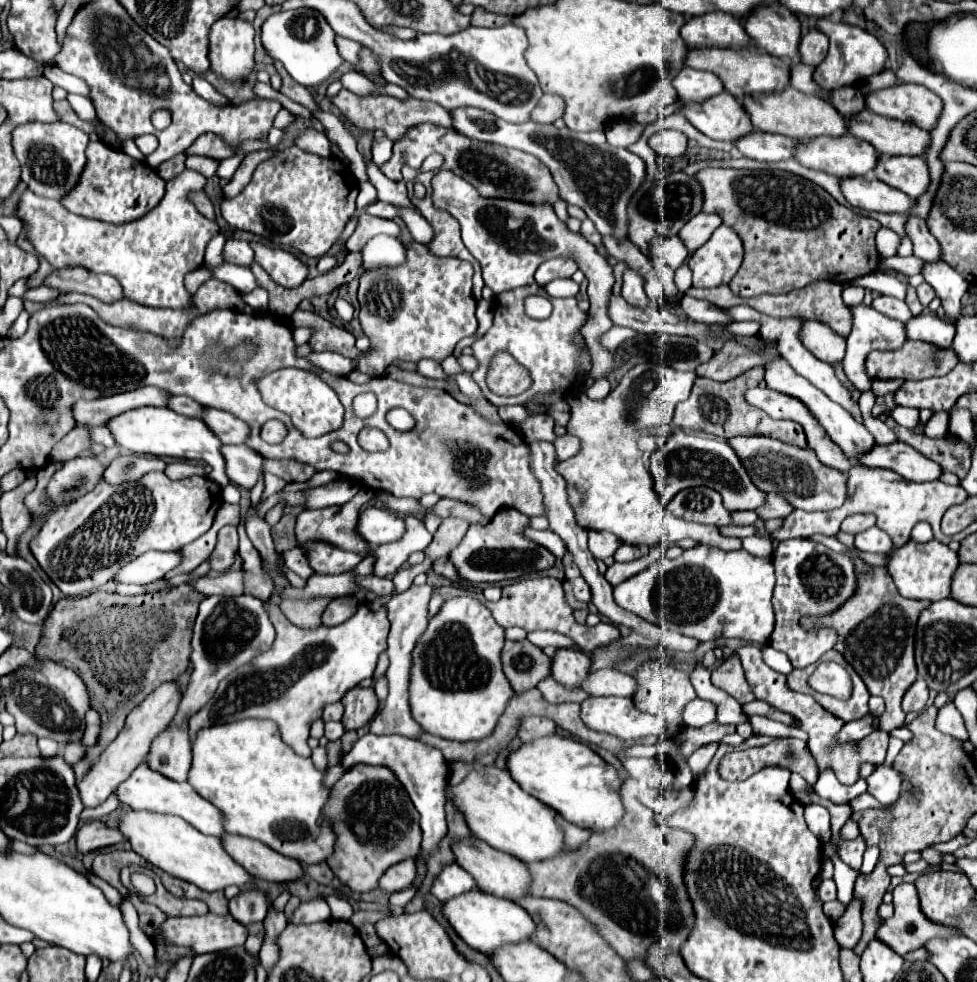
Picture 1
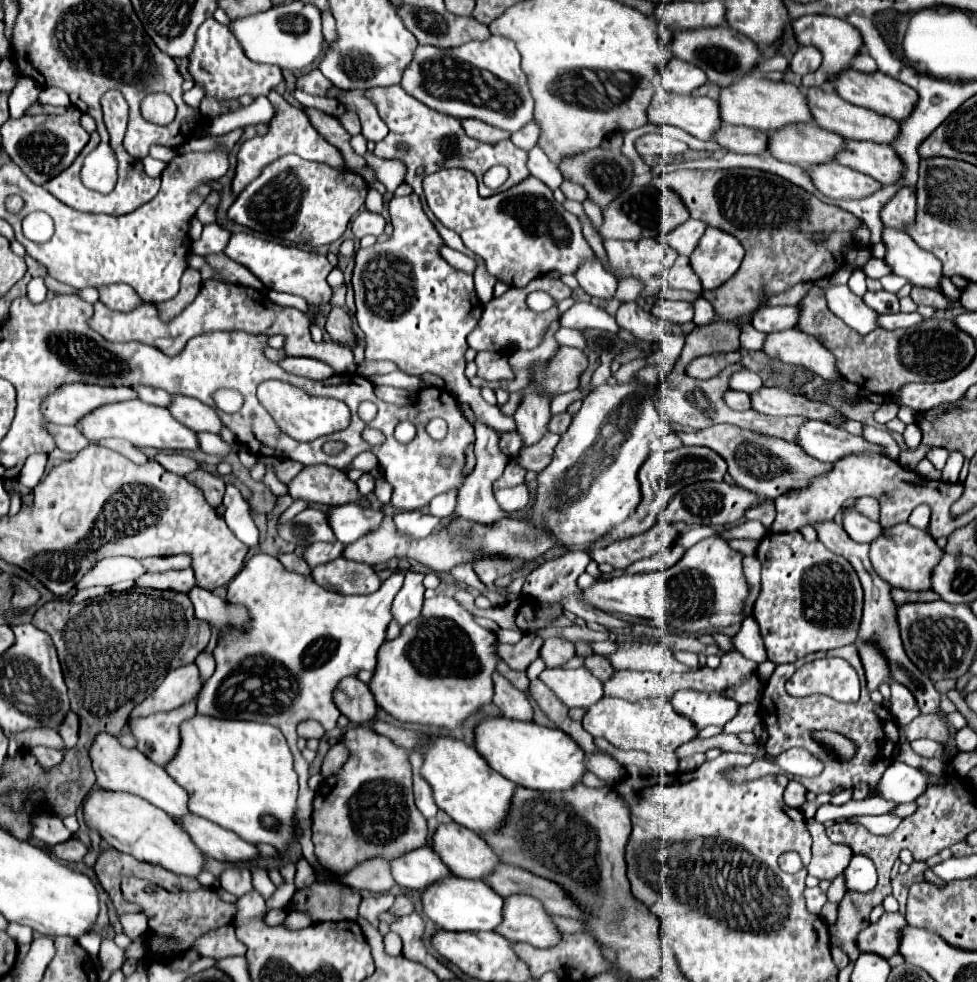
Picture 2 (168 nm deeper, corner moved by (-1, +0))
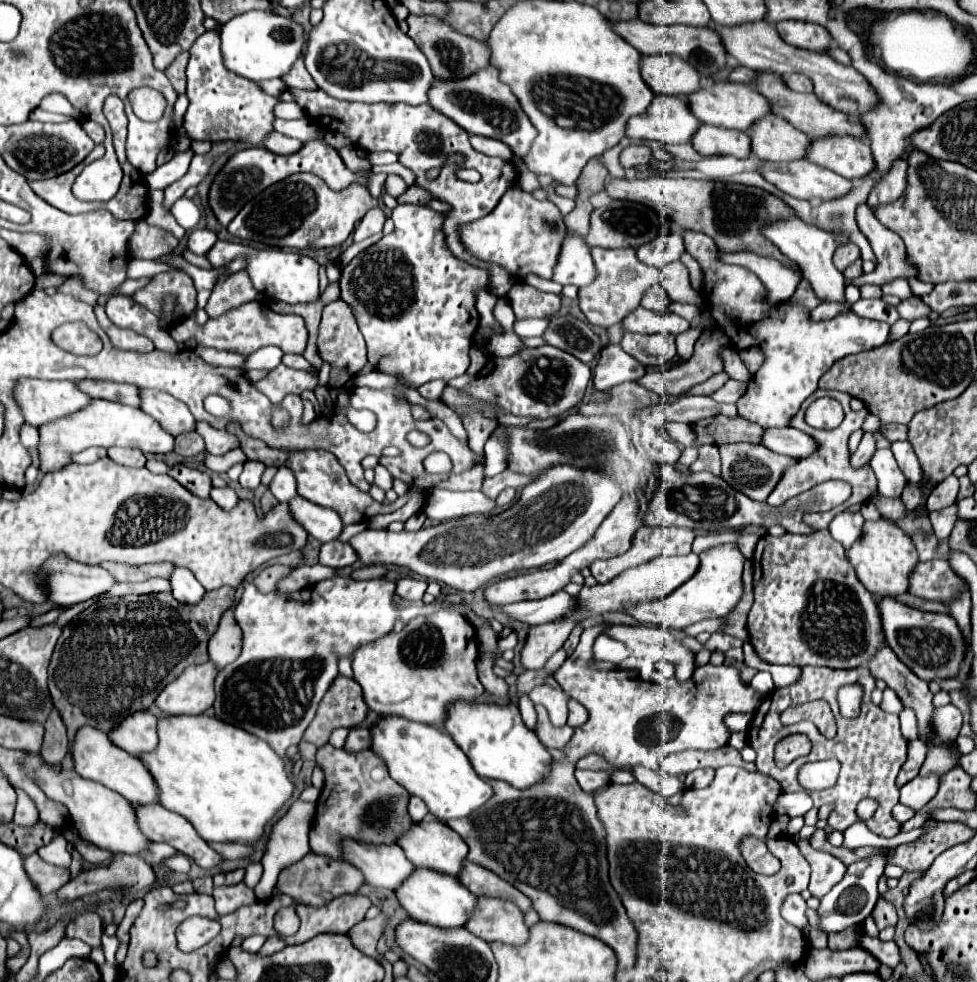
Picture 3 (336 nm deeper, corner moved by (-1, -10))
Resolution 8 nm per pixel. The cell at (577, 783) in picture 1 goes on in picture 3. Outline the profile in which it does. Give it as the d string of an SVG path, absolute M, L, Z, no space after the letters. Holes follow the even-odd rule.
M463 700L461 704L453 704L453 708L449 708L449 716L445 718L445 730L465 752L479 776L505 780L521 790L545 780L553 762L537 734L523 724L519 708L513 702L481 704Z

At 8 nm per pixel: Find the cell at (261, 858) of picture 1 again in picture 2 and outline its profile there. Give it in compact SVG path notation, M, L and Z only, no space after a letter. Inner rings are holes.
M189 814L187 818L181 818L181 824L185 826L187 834L193 838L193 842L209 856L221 862L241 862L241 860L255 860L259 858L259 848L255 844L245 842L237 834L205 820L195 814Z

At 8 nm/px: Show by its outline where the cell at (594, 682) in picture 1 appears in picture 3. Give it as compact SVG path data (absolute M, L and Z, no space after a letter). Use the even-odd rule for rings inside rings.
M541 684L529 692L529 698L535 704L543 704L547 708L553 726L563 726L567 722L567 700L569 700L569 696L563 690L555 690L555 688Z

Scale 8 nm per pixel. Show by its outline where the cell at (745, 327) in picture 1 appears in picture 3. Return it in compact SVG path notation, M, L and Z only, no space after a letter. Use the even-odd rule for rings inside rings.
M823 302L815 310L811 310L811 318L813 320L829 320L829 318L841 314L843 310L845 310L845 304L829 304L829 302Z

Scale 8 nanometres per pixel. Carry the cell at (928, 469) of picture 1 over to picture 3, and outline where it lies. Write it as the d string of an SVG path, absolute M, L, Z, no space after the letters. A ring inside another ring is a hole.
M765 428L759 440L765 448L785 454L791 458L805 458L811 456L817 448L815 440L795 428Z

